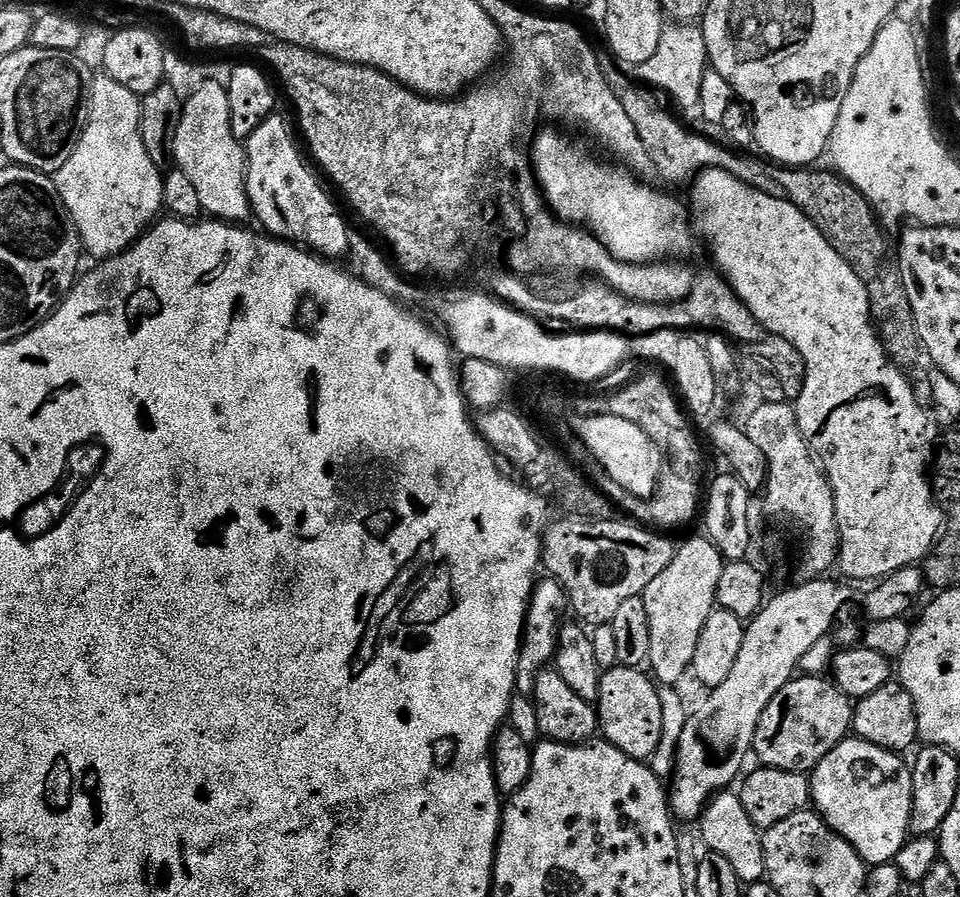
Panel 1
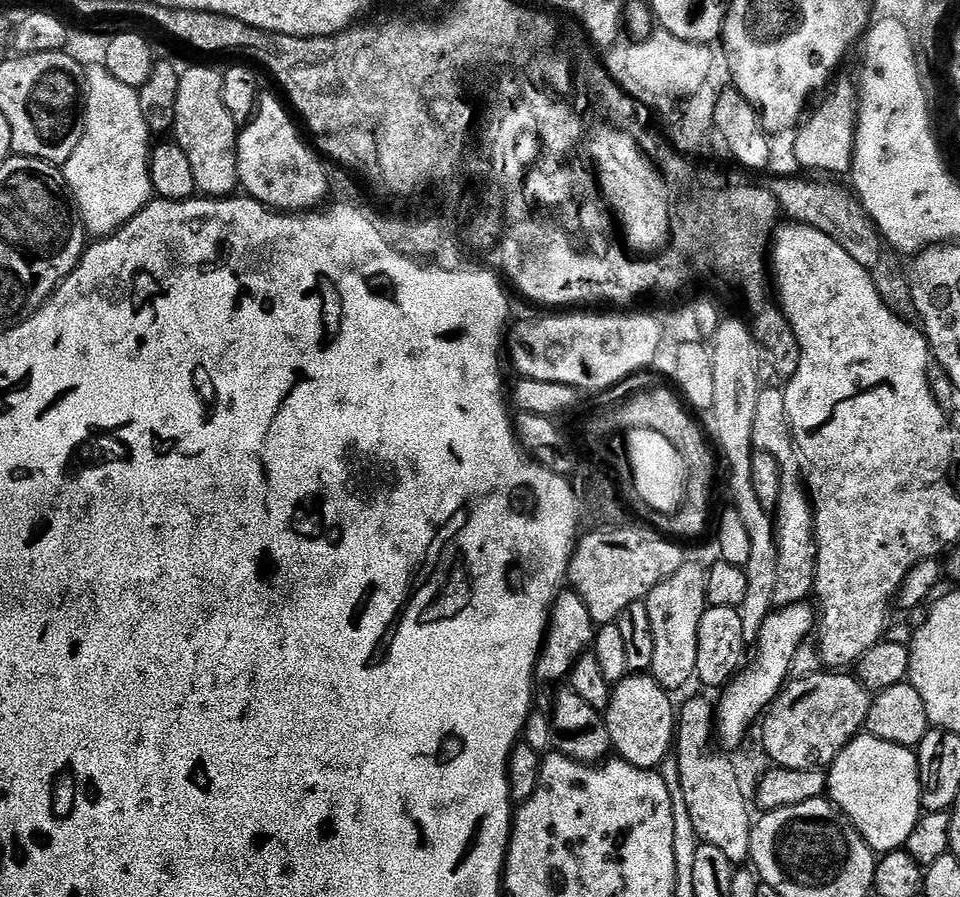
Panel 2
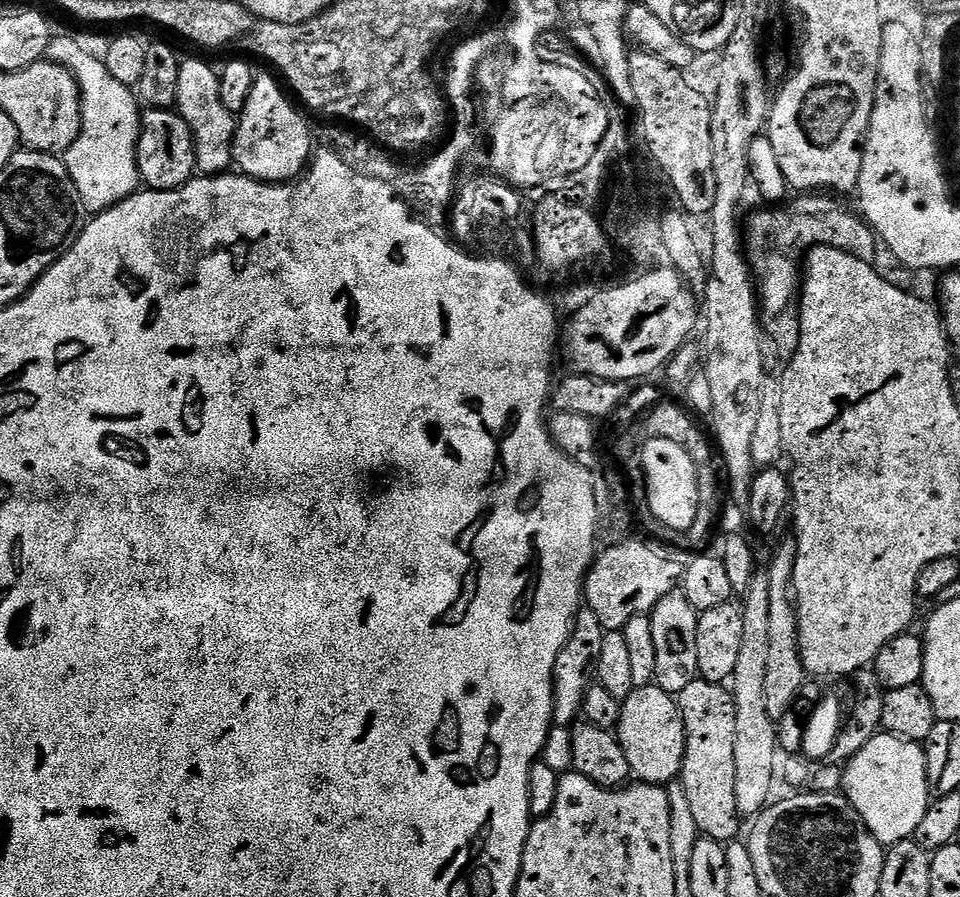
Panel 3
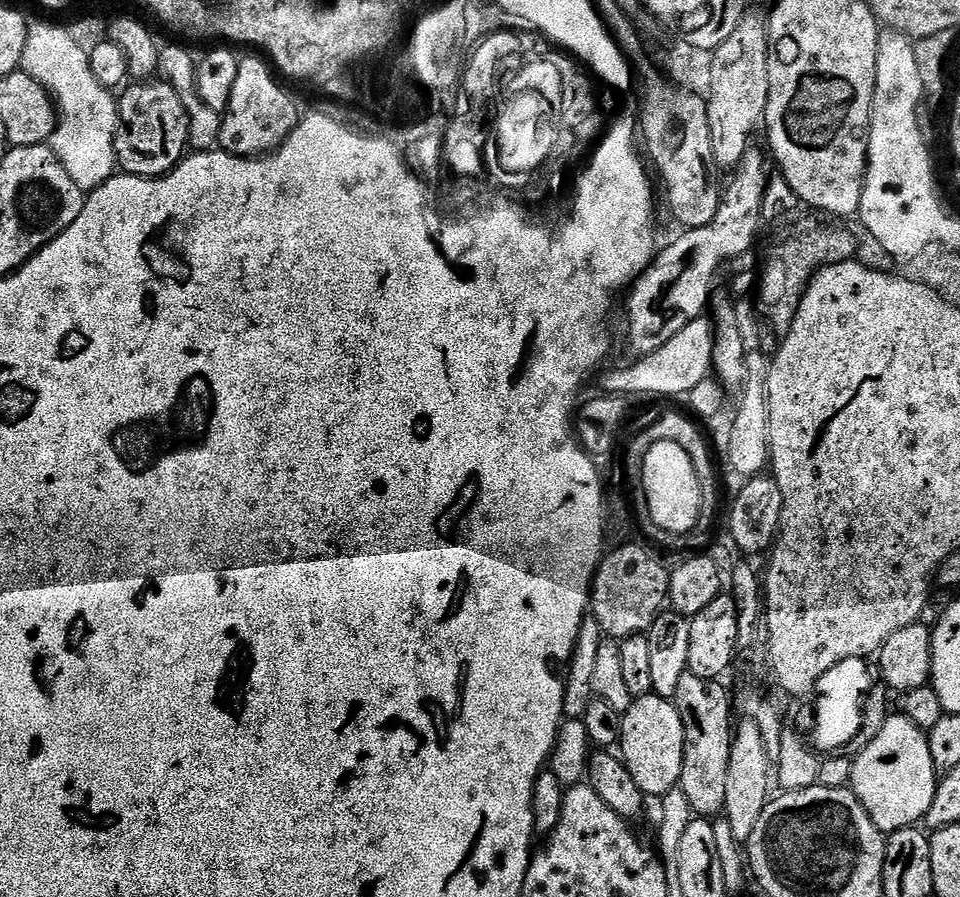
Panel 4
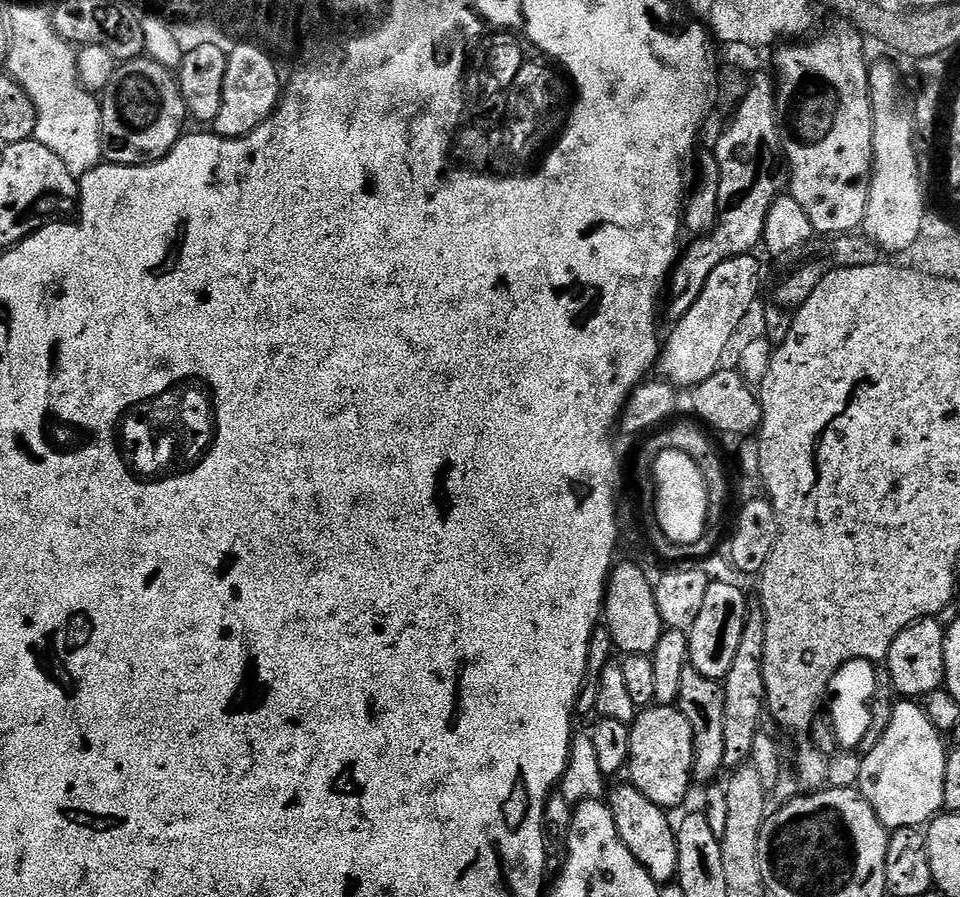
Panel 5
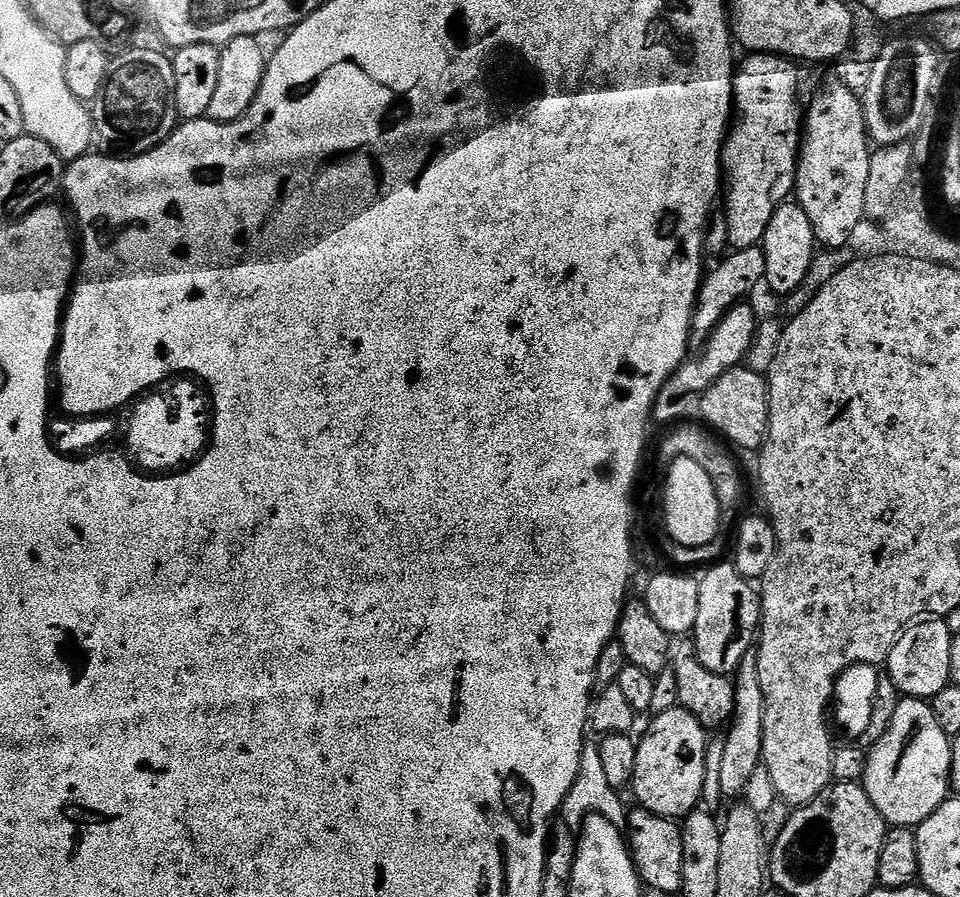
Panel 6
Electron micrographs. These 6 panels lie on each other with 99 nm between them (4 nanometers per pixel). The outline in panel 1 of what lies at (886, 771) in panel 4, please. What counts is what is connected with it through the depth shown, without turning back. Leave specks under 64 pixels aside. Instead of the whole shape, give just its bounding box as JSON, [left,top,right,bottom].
[810,738,912,865]

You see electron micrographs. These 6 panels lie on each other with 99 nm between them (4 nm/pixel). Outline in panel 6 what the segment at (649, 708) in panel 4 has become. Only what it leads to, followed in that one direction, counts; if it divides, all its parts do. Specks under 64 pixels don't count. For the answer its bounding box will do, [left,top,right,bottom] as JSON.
[630,706,710,821]

